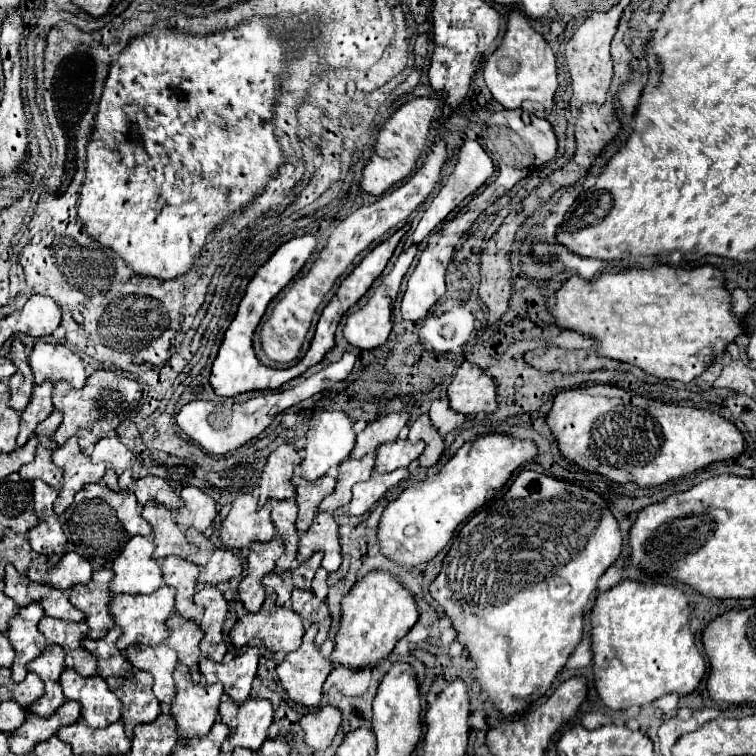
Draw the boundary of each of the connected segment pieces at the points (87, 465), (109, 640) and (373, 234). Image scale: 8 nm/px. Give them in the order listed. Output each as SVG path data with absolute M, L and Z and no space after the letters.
M72 437L64 445L56 447L52 461L64 469L62 491L54 501L54 511L62 515L74 501L74 495L88 483L98 483L104 477L108 465L92 463L92 459L78 447L78 437Z
M112 627L108 631L106 637L102 639L84 639L84 647L96 655L98 659L98 675L100 677L132 677L136 673L136 669L132 667L132 663L124 657L124 653L120 649L116 649L116 641L120 637L120 627Z
M436 141L434 147L430 149L426 163L408 179L404 181L400 187L384 193L376 203L370 205L362 205L360 209L356 209L352 215L348 215L330 235L326 247L320 251L318 261L314 261L312 269L296 279L296 283L292 283L290 291L284 293L280 297L280 301L276 303L276 307L272 309L272 315L268 317L268 321L262 325L260 331L260 341L262 347L266 351L266 355L272 361L280 361L280 363L290 363L298 357L300 347L304 343L304 337L310 329L312 317L318 309L318 305L322 303L324 295L330 291L330 287L336 283L336 279L340 275L344 275L344 271L348 269L348 265L354 261L354 257L358 253L362 253L366 247L372 245L372 241L380 239L386 231L390 231L392 227L396 227L400 221L408 219L410 213L416 211L416 207L430 195L430 191L434 189L438 175L440 175L440 167L446 161L446 147L444 141Z

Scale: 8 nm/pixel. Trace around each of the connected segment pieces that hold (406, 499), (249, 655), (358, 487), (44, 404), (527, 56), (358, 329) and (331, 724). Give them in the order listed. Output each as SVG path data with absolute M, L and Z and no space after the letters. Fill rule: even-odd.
M490 433L480 435L474 441L466 441L436 475L412 483L398 499L388 503L378 525L382 553L406 567L434 559L452 539L456 527L478 507L490 501L494 491L504 487L512 473L534 461L536 455L538 445L530 439Z
M248 647L230 663L216 663L202 657L200 671L206 683L222 683L224 693L228 693L236 703L242 703L250 695L252 681L258 669L258 657L260 657L258 647Z
M396 469L392 473L384 473L384 475L378 475L374 473L368 481L364 483L356 483L352 487L352 501L348 503L350 507L350 515L364 515L368 513L374 503L392 487L396 485L398 481L406 479L408 477L408 469Z
M44 381L42 385L36 385L32 391L32 399L28 407L22 411L22 421L20 421L20 435L18 435L18 445L24 445L28 437L34 435L38 423L42 423L52 411L52 383Z
M514 9L510 13L508 29L502 39L502 45L488 57L488 61L484 65L484 81L486 81L492 97L506 109L518 109L524 101L532 101L532 103L540 103L544 107L544 115L550 113L552 97L558 89L556 57L554 57L550 45L544 41L544 37L528 25L528 19L520 9ZM504 57L514 59L514 63L518 63L518 69L510 75L502 73L498 67L498 61Z
M414 245L408 251L400 253L400 257L396 259L392 271L382 279L380 287L372 293L372 297L366 301L366 305L348 315L346 325L344 325L344 337L346 337L346 341L350 345L354 345L354 347L378 347L378 345L386 343L386 339L388 339L388 335L392 331L392 303L396 301L402 277L408 271L414 255L416 255L416 247Z
M324 705L318 711L314 709L314 711L306 713L300 719L302 729L306 733L304 743L316 751L328 749L334 735L338 733L340 721L342 721L342 713L338 707L332 707L332 705Z

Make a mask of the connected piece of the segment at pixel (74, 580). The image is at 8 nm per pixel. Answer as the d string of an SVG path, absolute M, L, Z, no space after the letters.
M76 551L66 553L54 567L48 567L48 557L36 555L28 569L28 579L56 589L70 589L72 585L88 583L90 577L92 565Z

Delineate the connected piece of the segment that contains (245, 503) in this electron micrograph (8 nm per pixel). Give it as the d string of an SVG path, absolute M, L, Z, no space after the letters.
M240 493L220 527L220 539L224 547L228 545L228 549L244 549L254 541L266 543L272 539L276 535L276 527L272 525L270 511L270 501L260 507L252 493Z

